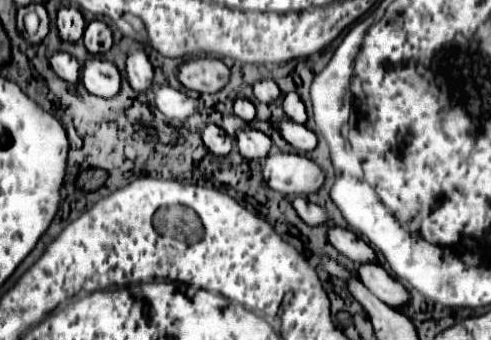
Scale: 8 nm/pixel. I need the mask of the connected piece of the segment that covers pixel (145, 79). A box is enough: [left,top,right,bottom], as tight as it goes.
[125,50,153,92]

